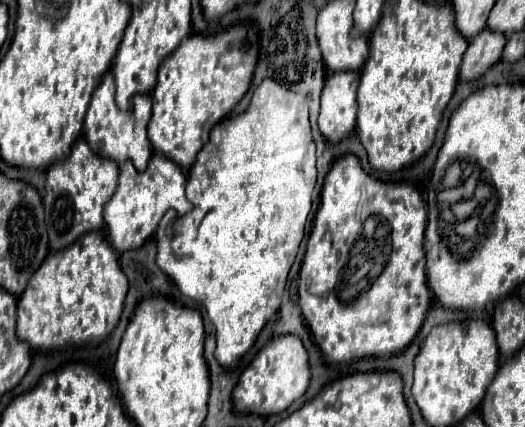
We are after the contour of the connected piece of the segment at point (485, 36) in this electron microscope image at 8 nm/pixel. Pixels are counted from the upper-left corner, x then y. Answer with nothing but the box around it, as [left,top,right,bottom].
[459,28,507,80]

